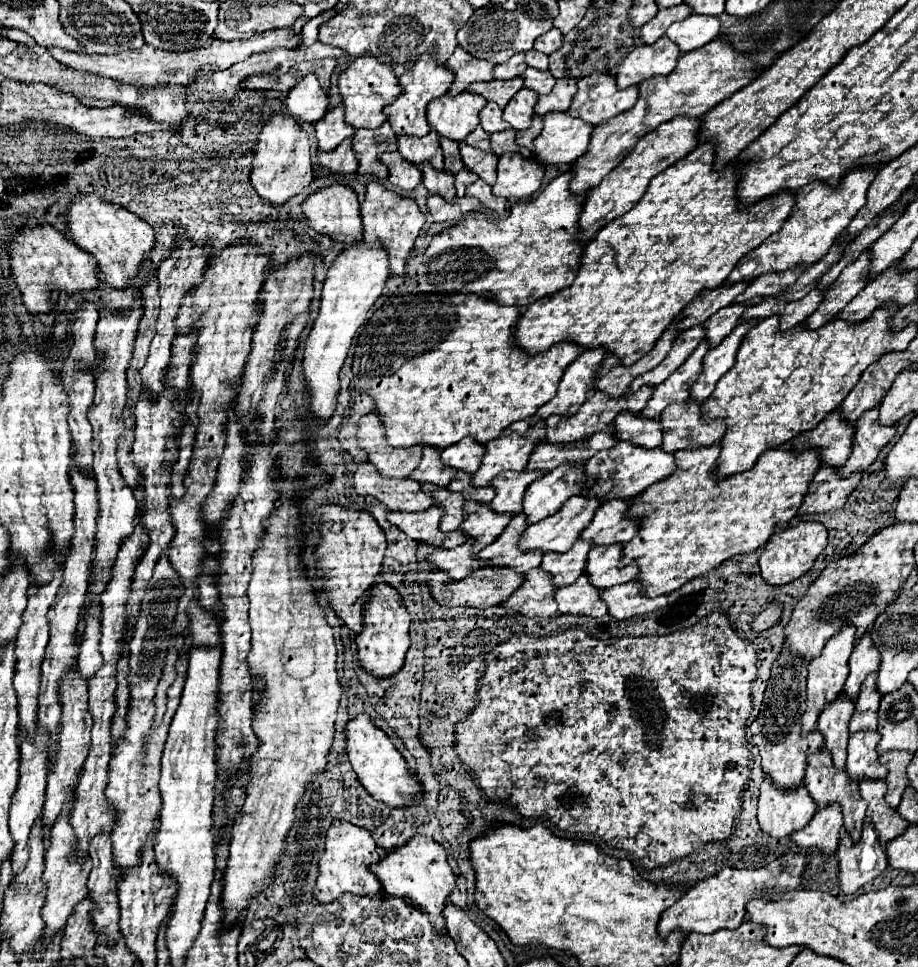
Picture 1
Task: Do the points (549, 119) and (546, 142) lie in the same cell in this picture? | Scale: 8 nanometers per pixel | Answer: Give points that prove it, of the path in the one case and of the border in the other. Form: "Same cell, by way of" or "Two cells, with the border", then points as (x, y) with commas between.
Same cell, by way of (559, 135)

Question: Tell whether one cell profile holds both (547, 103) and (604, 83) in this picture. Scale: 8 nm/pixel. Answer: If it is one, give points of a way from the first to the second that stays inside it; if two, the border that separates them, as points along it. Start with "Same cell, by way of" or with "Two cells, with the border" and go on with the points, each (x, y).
Two cells, with the border (567, 112), (570, 109), (570, 106), (573, 104), (573, 99), (577, 92), (577, 79)

